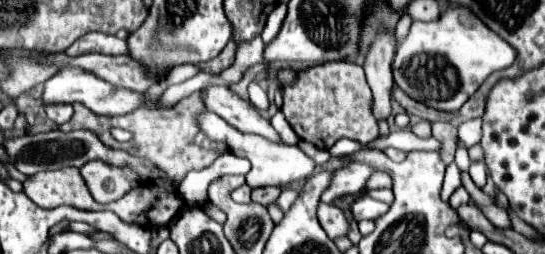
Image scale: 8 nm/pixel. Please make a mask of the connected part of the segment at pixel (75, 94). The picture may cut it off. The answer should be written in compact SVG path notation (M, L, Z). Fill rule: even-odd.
M65 68L55 74L45 84L45 104L85 104L91 112L101 116L121 116L133 112L135 108L173 108L161 104L161 98L151 98L141 92L131 92L129 88L115 88L115 84L107 84L107 80L99 80L93 72L83 72L83 68Z

